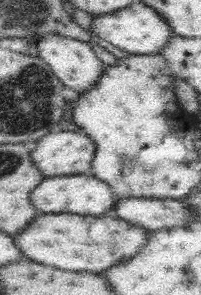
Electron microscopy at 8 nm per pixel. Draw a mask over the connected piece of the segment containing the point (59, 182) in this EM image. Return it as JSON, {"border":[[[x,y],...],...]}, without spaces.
{"border":[[[94,174],[62,175],[46,177],[32,194],[34,206],[44,214],[80,214],[104,215],[111,214],[117,206],[119,199],[113,187],[104,180],[98,179]]]}

